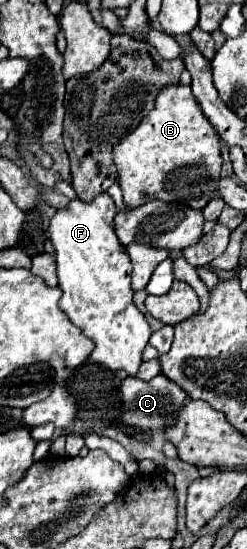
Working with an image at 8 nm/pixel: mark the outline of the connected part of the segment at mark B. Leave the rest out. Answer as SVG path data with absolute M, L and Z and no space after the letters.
M164 86L156 96L154 110L142 118L138 128L114 148L118 184L130 208L150 200L182 202L202 210L214 196L220 180L220 138L202 114L190 86Z

